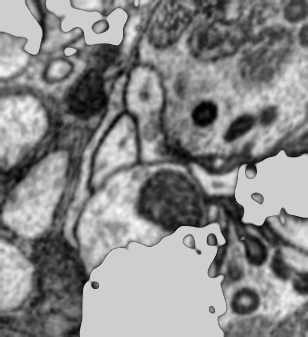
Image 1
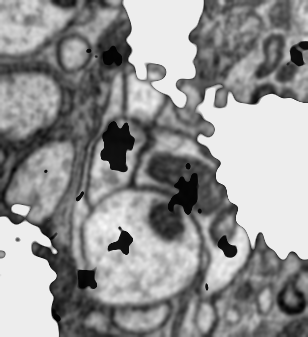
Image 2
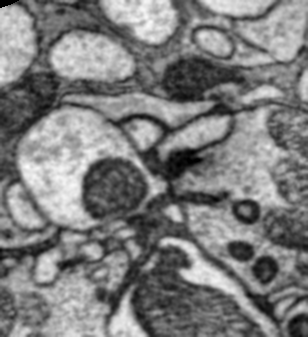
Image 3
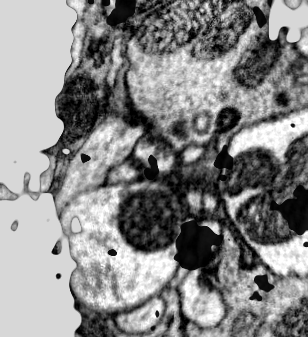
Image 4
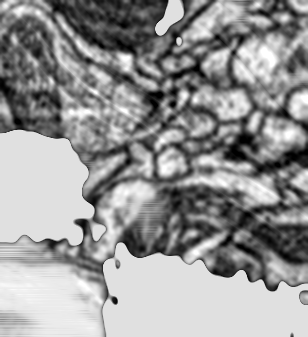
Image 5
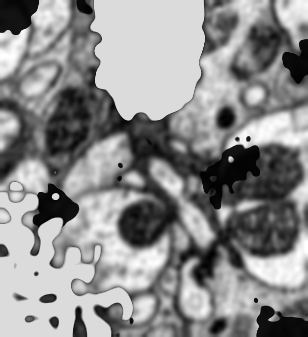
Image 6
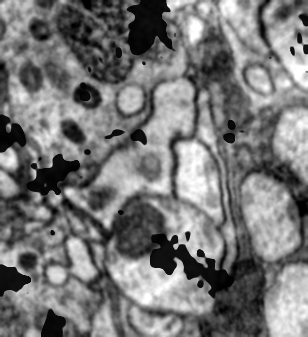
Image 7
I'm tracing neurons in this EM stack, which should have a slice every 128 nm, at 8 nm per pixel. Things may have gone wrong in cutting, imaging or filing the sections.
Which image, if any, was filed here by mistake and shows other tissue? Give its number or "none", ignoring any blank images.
5

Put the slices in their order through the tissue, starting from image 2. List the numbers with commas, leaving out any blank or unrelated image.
2, 7, 1, 3, 4, 6

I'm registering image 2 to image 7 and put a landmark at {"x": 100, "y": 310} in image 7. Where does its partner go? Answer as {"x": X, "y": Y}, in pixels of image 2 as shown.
{"x": 192, "y": 318}

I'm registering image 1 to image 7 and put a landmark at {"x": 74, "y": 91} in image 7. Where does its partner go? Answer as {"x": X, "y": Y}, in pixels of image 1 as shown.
{"x": 251, "y": 75}

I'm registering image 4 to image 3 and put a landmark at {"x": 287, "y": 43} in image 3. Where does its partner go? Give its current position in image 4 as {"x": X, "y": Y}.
{"x": 78, "y": 0}

